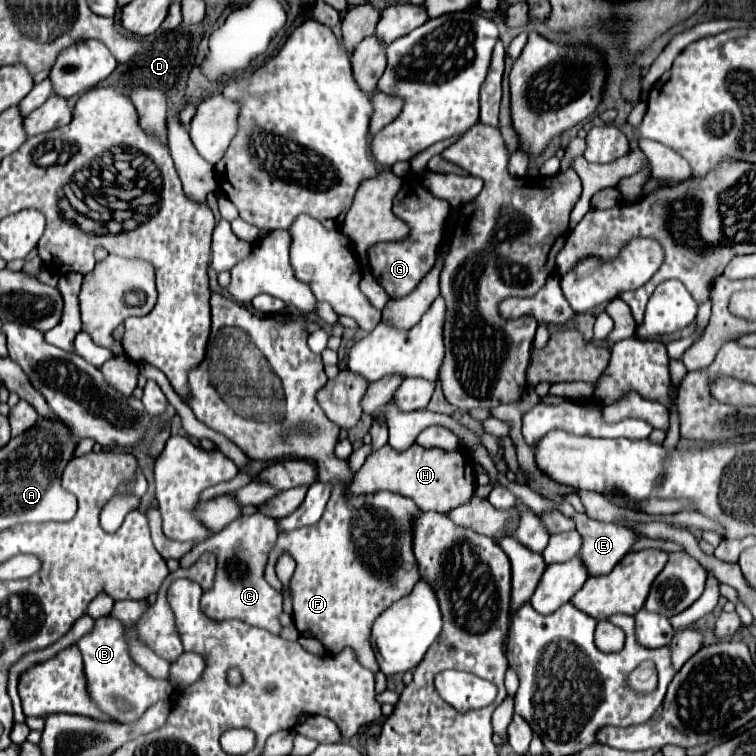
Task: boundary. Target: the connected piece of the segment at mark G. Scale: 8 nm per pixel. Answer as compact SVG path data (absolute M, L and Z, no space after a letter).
M410 175L404 179L404 187L398 191L392 209L394 215L410 227L410 233L406 239L400 241L372 245L368 253L368 269L374 279L386 289L386 293L392 299L398 299L412 293L422 281L422 277L426 277L426 273L432 269L436 261L436 247L440 243L450 205L442 199L436 199L428 189L424 189L420 177Z

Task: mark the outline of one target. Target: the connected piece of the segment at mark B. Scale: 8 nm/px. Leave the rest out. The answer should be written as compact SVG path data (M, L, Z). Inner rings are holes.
M102 617L96 621L96 627L90 635L80 639L80 651L84 657L84 671L88 679L88 691L98 707L112 715L120 723L136 721L150 705L158 701L166 701L172 695L172 685L162 679L152 679L140 667L136 667L128 655L128 645L124 639L124 627L120 621L112 617ZM116 701L124 701L130 705L128 711L120 711Z

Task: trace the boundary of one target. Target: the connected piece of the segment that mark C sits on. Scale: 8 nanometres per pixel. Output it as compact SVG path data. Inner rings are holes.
M254 513L248 517L234 519L226 529L214 533L212 537L202 541L202 545L196 545L194 549L190 549L190 553L186 553L180 559L180 567L186 569L192 563L196 563L196 559L204 551L212 551L218 557L218 565L224 569L224 579L214 581L212 588L202 594L200 607L206 616L216 621L240 619L244 623L268 629L270 633L278 635L280 631L278 615L282 613L282 595L274 587L270 587L264 579L264 567L276 537L278 529L274 519L262 513Z

